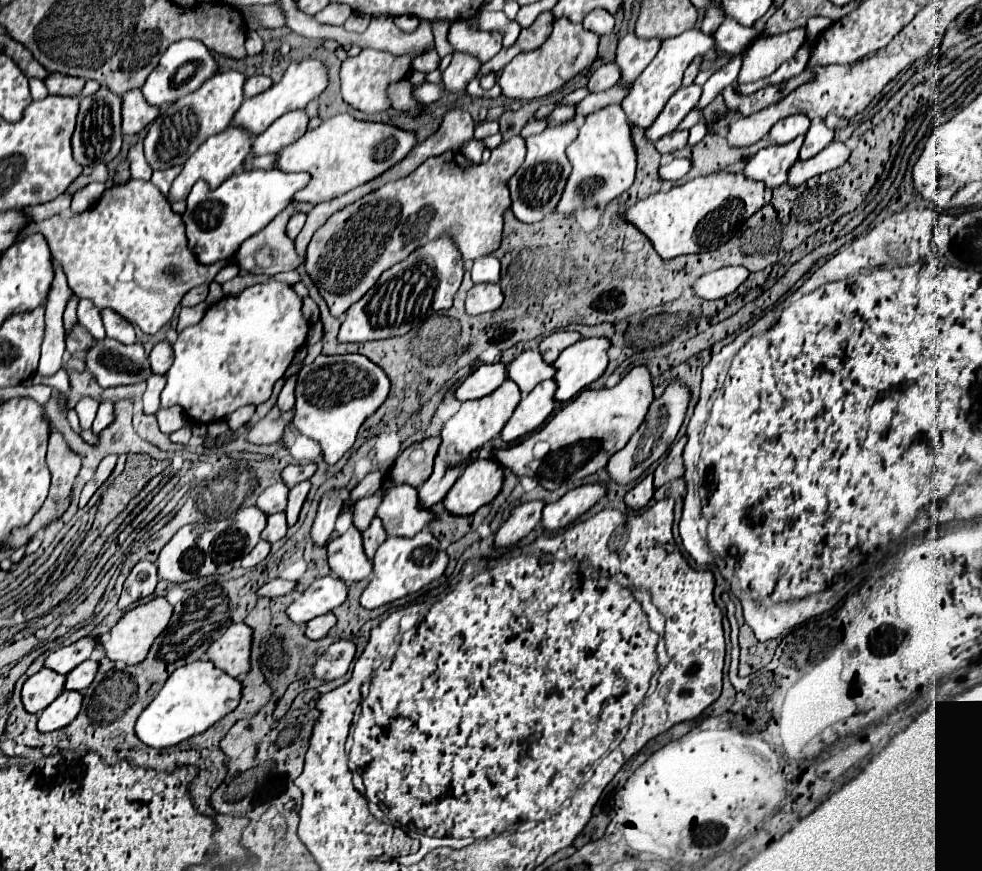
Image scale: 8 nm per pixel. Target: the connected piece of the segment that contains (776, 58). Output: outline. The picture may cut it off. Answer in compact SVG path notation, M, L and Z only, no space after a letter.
M795 28L775 36L767 36L767 34L757 36L743 54L743 64L737 82L747 84L773 74L783 62L795 58L803 42L805 42L803 28Z

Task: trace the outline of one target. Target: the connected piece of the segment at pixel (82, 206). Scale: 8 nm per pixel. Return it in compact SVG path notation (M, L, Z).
M91 182L91 184L87 184L81 190L77 190L75 196L73 196L73 200L71 200L71 212L83 212L83 210L87 210L91 204L97 202L97 198L101 196L101 192L105 188L107 188L107 184L103 184L103 182Z

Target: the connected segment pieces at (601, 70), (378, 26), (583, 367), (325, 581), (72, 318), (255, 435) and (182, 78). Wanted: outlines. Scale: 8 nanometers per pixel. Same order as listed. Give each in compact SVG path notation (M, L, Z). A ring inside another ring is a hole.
M603 64L593 72L593 76L589 78L587 88L589 88L589 92L605 92L611 86L615 86L617 80L619 80L617 66L615 64Z
M375 16L365 30L363 48L381 48L393 56L415 58L433 48L433 34L429 32L429 22L421 22L415 32L405 34L395 28L391 16ZM367 32L371 32L371 36L367 36Z
M583 338L573 346L565 348L555 360L557 368L557 400L567 402L575 398L583 388L603 376L609 364L607 350L611 348L609 338Z
M325 576L315 580L289 608L289 618L297 624L309 622L317 616L333 612L347 600L349 586L337 576Z
M75 296L75 300L71 300L65 308L65 314L63 314L63 324L65 324L65 330L71 332L75 326L77 326L77 316L75 316L75 308L77 308L77 302L79 298Z
M277 406L263 418L259 420L247 434L247 440L253 444L273 444L283 436L283 430L291 424L293 420L293 410L281 412Z
M177 40L171 44L171 48L165 52L165 56L161 56L159 66L149 74L145 86L143 86L143 96L147 100L149 96L149 104L161 106L165 102L175 102L177 98L195 92L205 80L209 80L215 72L219 72L219 62L215 60L215 56L207 50L207 46L199 40Z

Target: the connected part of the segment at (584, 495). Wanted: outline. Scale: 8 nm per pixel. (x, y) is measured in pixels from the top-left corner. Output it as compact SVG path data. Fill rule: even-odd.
M587 484L569 490L563 498L543 508L541 524L545 530L561 530L575 522L581 514L585 514L601 496L605 496L605 488L599 484Z

